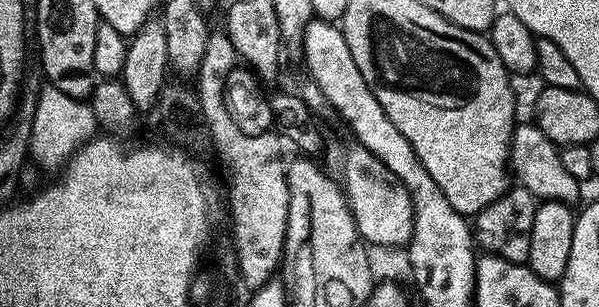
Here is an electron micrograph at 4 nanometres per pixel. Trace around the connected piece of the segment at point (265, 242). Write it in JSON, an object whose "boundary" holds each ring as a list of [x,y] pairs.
{"boundary":[[[209,30],[206,41],[206,53],[202,53],[200,67],[194,72],[194,90],[200,98],[202,123],[208,126],[208,135],[216,146],[216,153],[224,162],[224,171],[228,174],[228,205],[232,209],[232,239],[237,255],[237,265],[240,270],[239,278],[248,289],[255,289],[267,283],[277,274],[278,266],[284,257],[284,242],[286,241],[286,221],[290,209],[290,189],[286,174],[285,160],[280,160],[280,145],[282,139],[275,130],[261,133],[257,136],[242,133],[230,112],[226,109],[226,98],[223,97],[226,89],[226,77],[230,71],[238,66],[238,56],[234,45],[230,41],[227,30]]]}

